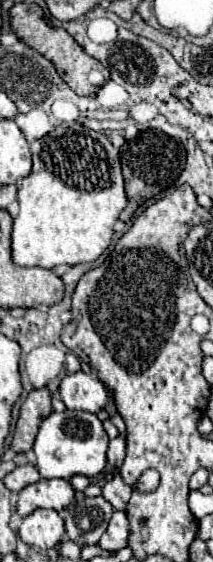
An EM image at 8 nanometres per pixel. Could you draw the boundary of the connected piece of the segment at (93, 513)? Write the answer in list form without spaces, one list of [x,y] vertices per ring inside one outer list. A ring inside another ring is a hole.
[[[86,497],[70,505],[64,511],[68,539],[78,545],[84,545],[84,541],[90,541],[90,545],[98,543],[108,527],[112,511],[114,507],[104,497]]]

